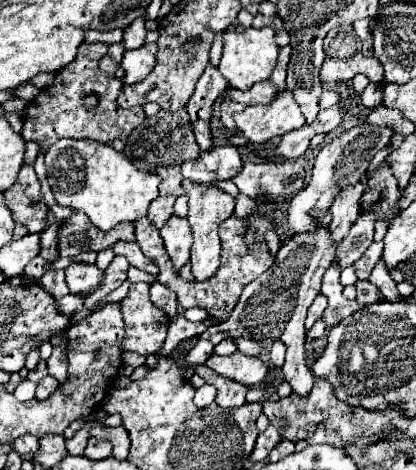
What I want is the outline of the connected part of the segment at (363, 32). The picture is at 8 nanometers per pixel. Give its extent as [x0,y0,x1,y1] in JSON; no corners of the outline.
[352,18,373,56]

